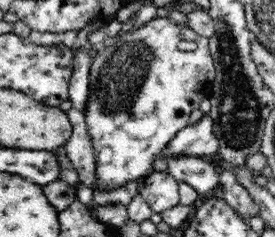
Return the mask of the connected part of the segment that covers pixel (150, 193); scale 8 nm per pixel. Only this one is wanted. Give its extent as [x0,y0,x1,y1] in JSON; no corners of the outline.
[138,171,179,214]

